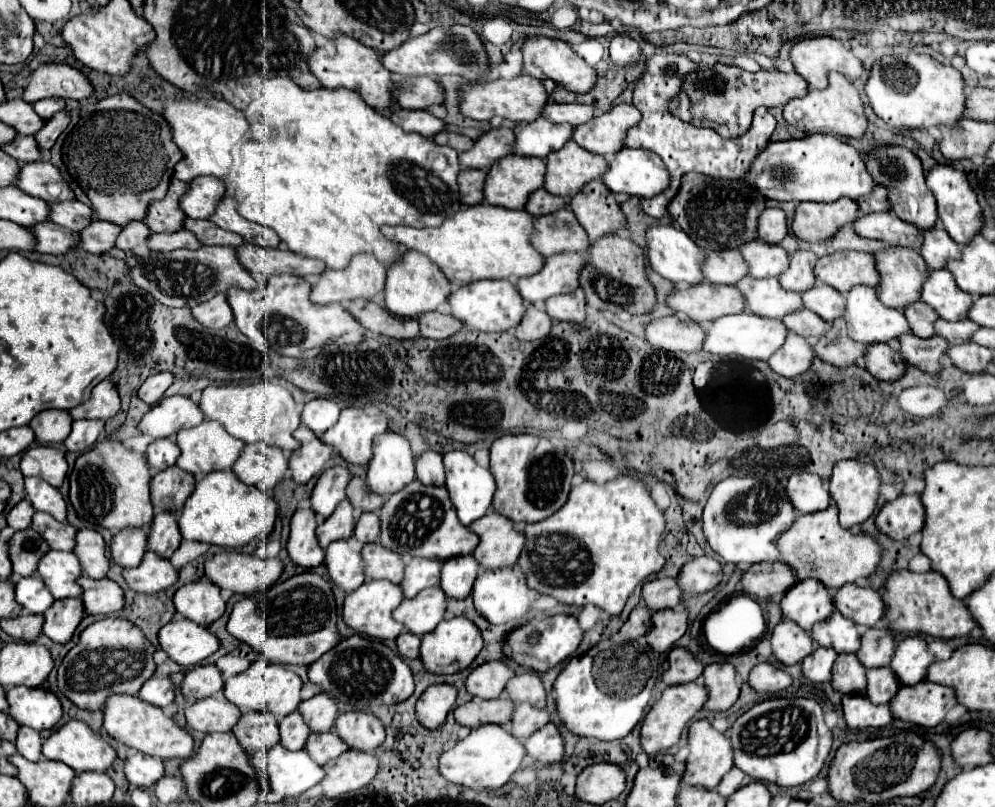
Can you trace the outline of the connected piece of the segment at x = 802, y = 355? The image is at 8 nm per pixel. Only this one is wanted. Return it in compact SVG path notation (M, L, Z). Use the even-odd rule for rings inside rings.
M788 333L788 343L784 343L784 347L776 351L776 355L772 355L768 365L782 377L796 377L808 371L814 359L816 359L814 347L804 337Z

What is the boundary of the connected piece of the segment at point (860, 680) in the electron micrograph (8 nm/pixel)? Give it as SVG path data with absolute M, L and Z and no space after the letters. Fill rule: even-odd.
M838 655L832 667L830 685L842 695L864 695L866 667L856 659L856 655Z

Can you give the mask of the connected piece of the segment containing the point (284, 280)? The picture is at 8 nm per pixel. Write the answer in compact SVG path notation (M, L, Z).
M272 275L266 285L254 291L232 289L228 291L228 303L234 311L238 329L260 351L272 351L284 357L302 357L308 349L322 349L326 343L362 343L364 327L350 315L344 305L320 307L310 301L312 285L304 277L296 275Z

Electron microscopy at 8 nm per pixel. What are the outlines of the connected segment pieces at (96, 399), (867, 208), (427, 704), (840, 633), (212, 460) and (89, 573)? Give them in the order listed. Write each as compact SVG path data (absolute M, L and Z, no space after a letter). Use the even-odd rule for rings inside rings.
M110 379L100 381L92 389L92 397L70 411L72 419L110 419L120 411L120 397Z
M878 187L872 195L868 195L868 199L858 199L860 211L864 215L868 213L886 213L890 211L890 199L888 199L888 191L882 187Z
M430 685L416 703L416 717L426 729L438 729L456 701L456 689L450 685Z
M840 613L816 623L810 635L818 645L830 647L836 653L856 653L860 649L860 629Z
M208 419L188 431L180 431L176 435L176 445L180 447L180 457L178 457L176 465L180 469L184 469L186 473L194 475L196 479L200 479L212 471L228 471L232 467L232 463L236 461L236 455L240 455L240 447L244 447L244 443L240 443L240 439L228 435L228 431L224 431L224 427L220 423L208 421Z
M80 529L76 533L74 555L78 557L82 573L86 577L92 577L92 579L106 577L108 567L110 567L110 559L108 559L108 553L106 553L104 539L102 539L102 535L98 531Z

